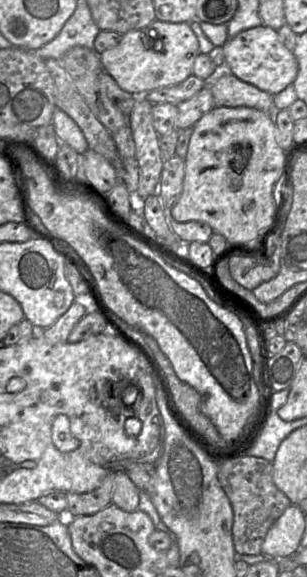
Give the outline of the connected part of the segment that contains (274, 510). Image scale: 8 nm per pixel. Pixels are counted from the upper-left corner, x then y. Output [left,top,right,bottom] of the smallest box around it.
[217,455,291,555]

